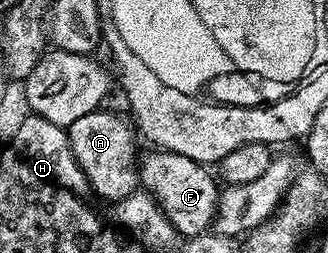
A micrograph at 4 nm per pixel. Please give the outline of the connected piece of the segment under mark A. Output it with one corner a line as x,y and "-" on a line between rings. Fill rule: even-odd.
105,107
97,108
89,114
80,116
67,128
71,155
83,171
94,198
116,203
138,192
137,166
139,134
128,116
108,113

